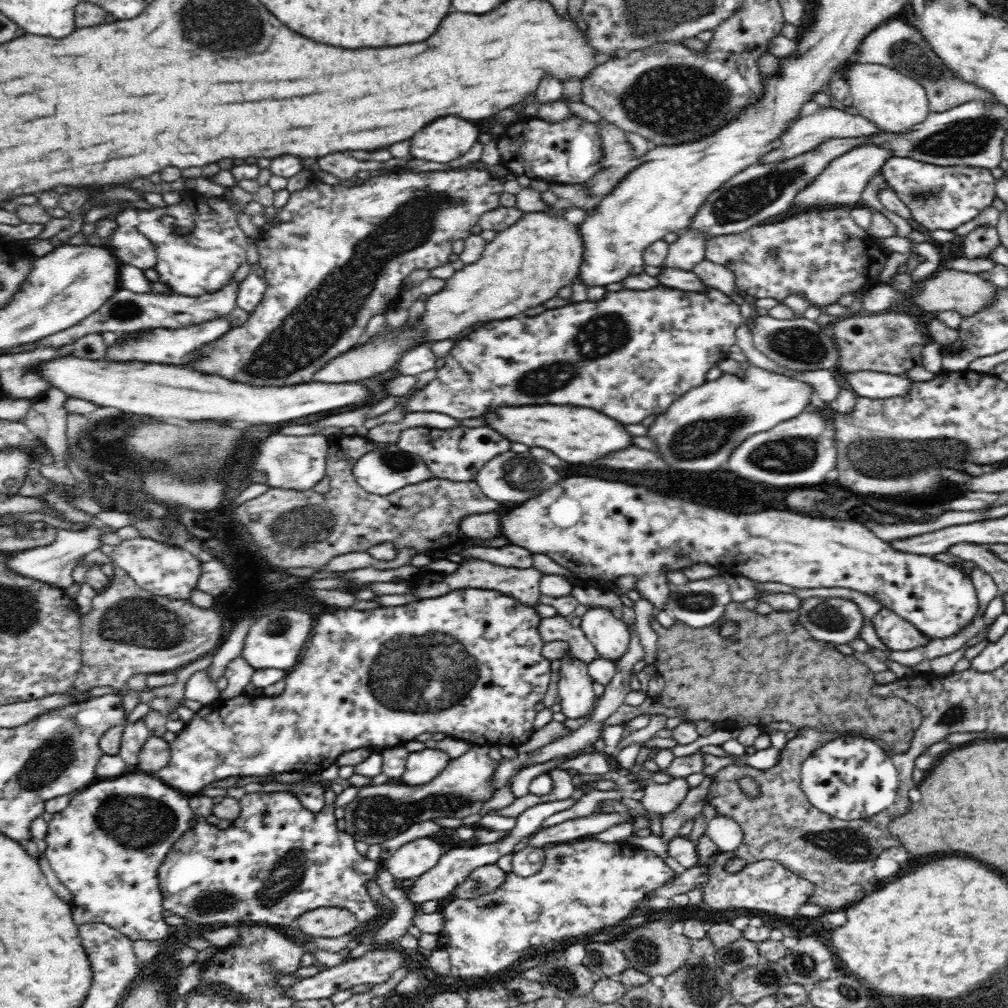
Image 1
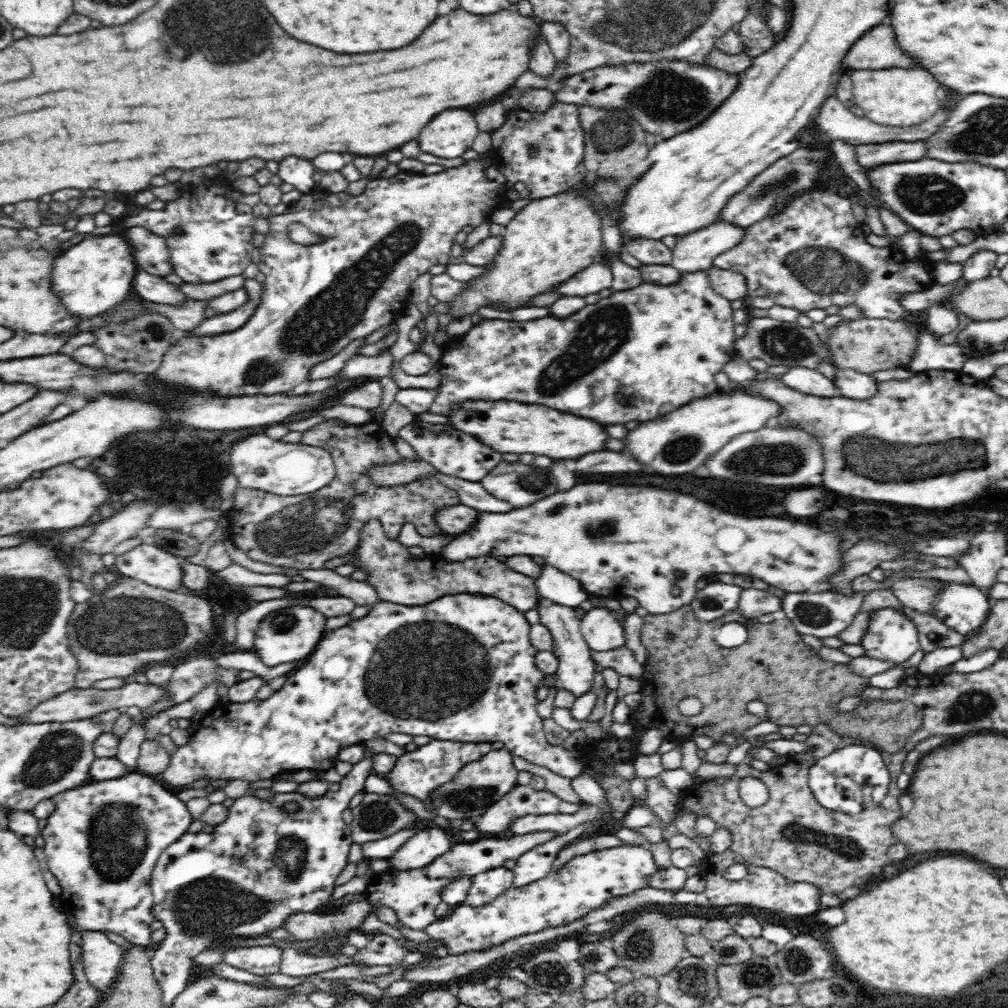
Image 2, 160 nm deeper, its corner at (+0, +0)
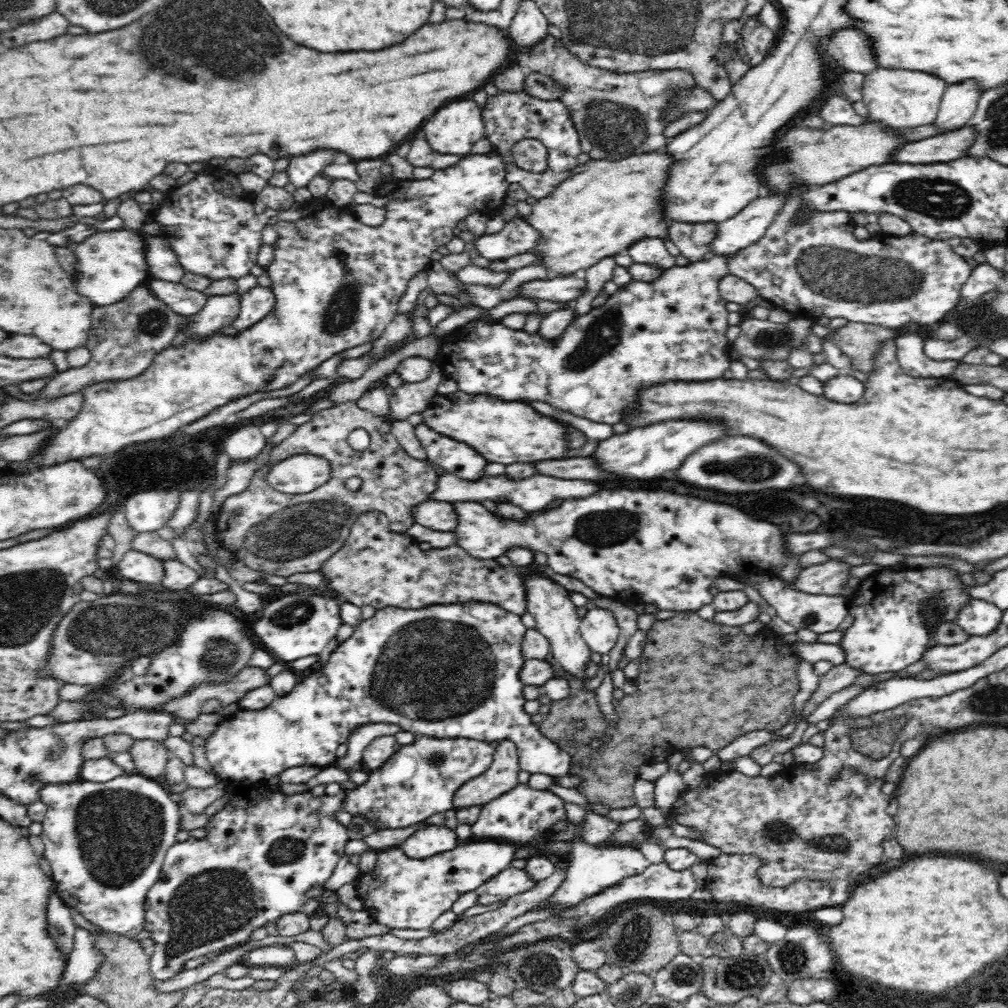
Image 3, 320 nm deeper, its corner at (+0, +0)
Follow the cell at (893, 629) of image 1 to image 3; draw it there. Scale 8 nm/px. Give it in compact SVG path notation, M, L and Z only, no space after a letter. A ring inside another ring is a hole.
M937 564L924 568L910 568L896 566L883 567L874 575L860 581L850 597L848 597L848 615L852 617L852 624L848 627L839 645L844 651L844 663L868 674L895 673L904 670L906 666L914 664L922 658L930 642L935 642L935 630L944 623L956 623L957 616L972 598L965 589L958 571L949 565Z

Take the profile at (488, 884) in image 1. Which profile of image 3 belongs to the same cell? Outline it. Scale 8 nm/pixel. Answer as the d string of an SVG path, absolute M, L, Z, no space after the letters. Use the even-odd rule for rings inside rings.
M510 866L493 876L475 891L478 895L479 904L488 906L496 902L504 902L514 895L526 892L535 887L536 883L537 881L525 869Z

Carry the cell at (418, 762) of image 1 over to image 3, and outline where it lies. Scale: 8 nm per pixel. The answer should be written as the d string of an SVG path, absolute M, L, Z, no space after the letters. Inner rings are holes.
M417 734L414 740L402 745L380 768L367 771L367 780L354 789L345 790L342 800L343 811L352 817L360 816L374 825L377 830L406 828L422 823L427 818L447 810L454 810L454 798L462 786L470 780L484 775L493 763L495 748L490 743L464 737L440 737Z

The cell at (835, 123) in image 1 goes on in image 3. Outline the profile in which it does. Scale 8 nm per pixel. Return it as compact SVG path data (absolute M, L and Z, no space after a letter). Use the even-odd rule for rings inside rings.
M974 80L949 85L933 124L946 131L962 128L975 115L983 92Z

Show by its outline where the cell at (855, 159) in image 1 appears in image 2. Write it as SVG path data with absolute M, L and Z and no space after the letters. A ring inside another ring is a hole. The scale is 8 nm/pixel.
M925 140L855 145L855 151L860 166L865 169L882 164L916 162L928 157Z

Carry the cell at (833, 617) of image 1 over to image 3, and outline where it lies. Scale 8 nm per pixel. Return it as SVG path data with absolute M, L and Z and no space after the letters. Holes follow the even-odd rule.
M754 574L752 585L765 598L765 601L775 608L775 612L782 620L792 624L794 628L808 628L816 634L835 631L842 620L848 615L848 598L842 595L808 594L786 588L781 579L776 577Z

